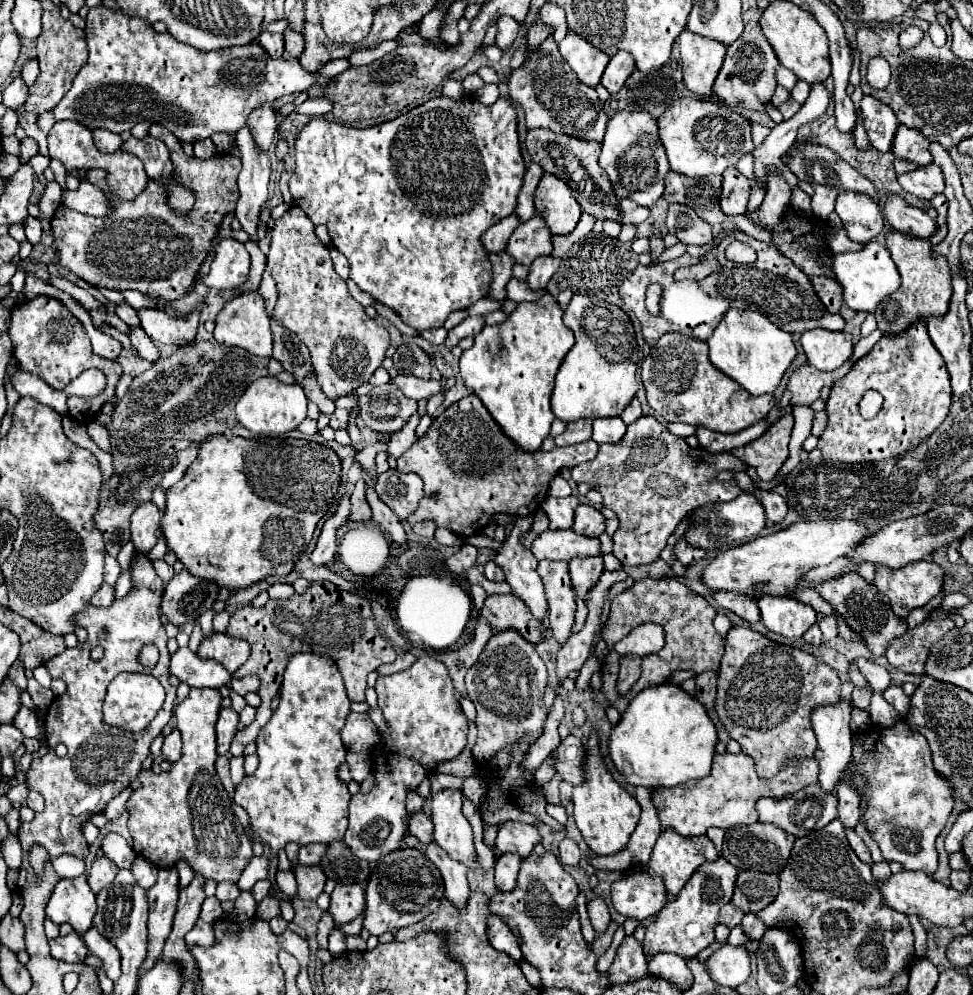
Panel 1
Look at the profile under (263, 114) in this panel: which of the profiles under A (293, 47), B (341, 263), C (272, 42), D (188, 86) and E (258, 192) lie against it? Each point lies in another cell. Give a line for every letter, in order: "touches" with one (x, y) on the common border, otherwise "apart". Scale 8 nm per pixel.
A: apart
B: apart
C: apart
D: touches (255, 108)
E: touches (254, 140)

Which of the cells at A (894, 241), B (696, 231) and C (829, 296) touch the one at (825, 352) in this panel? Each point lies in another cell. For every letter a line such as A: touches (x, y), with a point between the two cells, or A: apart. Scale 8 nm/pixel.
A: apart
B: apart
C: apart

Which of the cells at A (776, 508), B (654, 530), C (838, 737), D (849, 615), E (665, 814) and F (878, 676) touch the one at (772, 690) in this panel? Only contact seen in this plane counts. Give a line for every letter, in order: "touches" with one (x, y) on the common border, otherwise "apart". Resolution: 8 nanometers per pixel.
A: apart
B: apart
C: touches (812, 725)
D: apart
E: touches (778, 771)
F: apart

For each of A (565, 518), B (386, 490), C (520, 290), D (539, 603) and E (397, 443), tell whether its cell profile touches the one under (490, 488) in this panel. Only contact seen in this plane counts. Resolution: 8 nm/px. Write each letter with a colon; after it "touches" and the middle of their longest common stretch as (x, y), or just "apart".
A: touches (541, 503)
B: touches (422, 488)
C: apart
D: touches (523, 516)
E: touches (408, 448)

